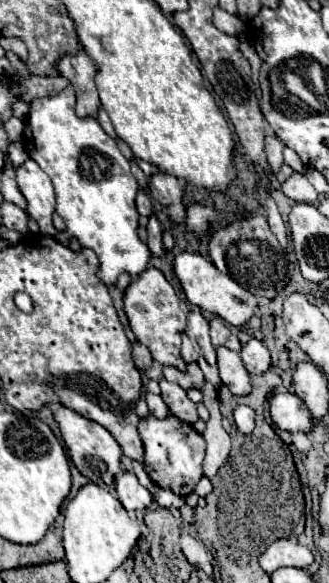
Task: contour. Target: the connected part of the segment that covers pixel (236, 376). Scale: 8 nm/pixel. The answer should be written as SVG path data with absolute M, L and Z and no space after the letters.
M219 347L217 349L217 367L219 367L219 375L223 379L223 385L227 385L233 395L249 395L251 393L249 373L243 367L239 353L235 353L227 347Z

